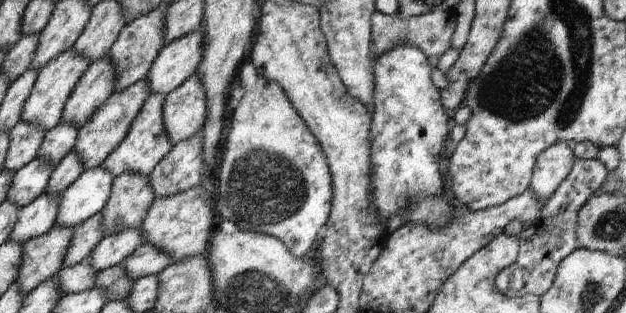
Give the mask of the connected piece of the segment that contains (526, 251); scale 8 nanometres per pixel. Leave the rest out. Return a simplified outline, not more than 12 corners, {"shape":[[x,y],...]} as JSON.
{"shape":[[576,159],[497,274],[508,297],[540,297],[579,248],[578,212],[609,172]]}

